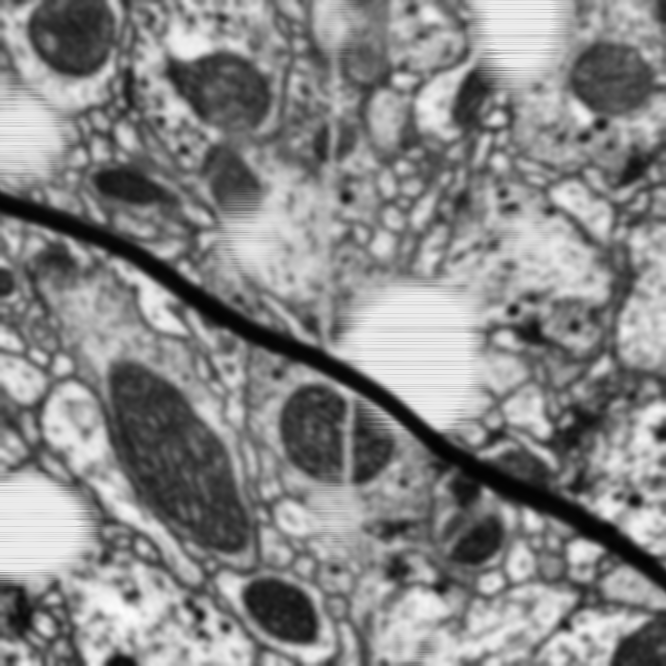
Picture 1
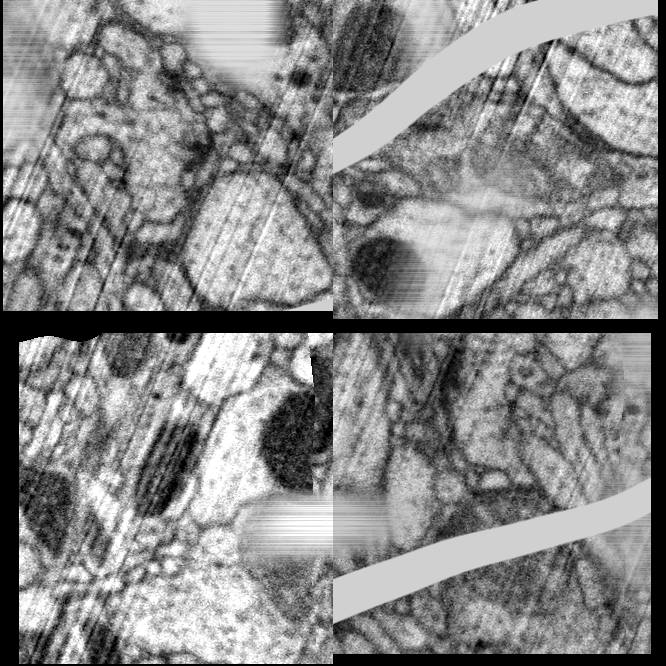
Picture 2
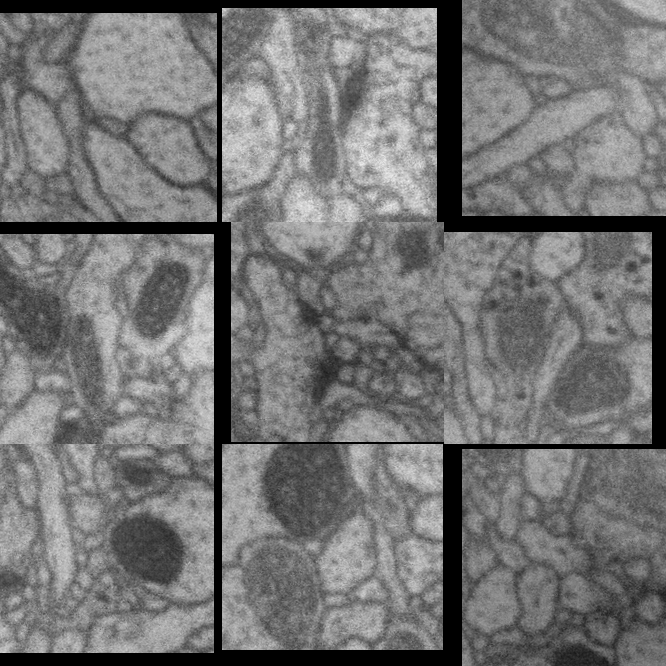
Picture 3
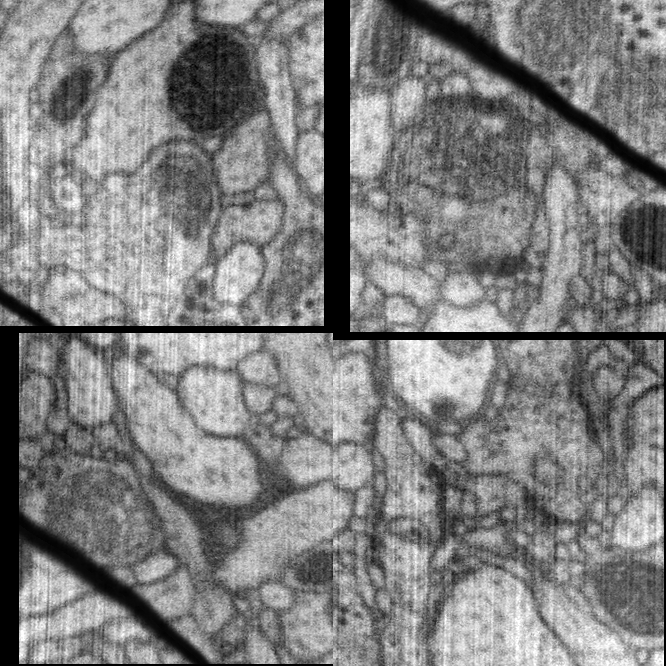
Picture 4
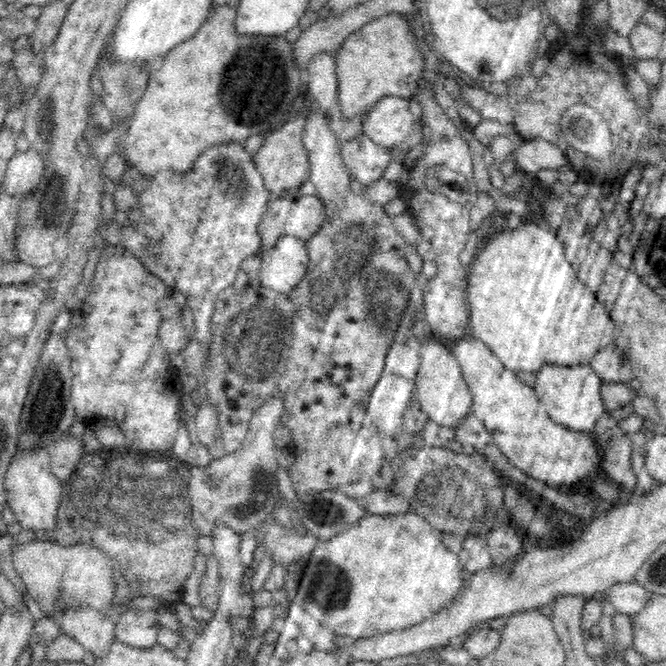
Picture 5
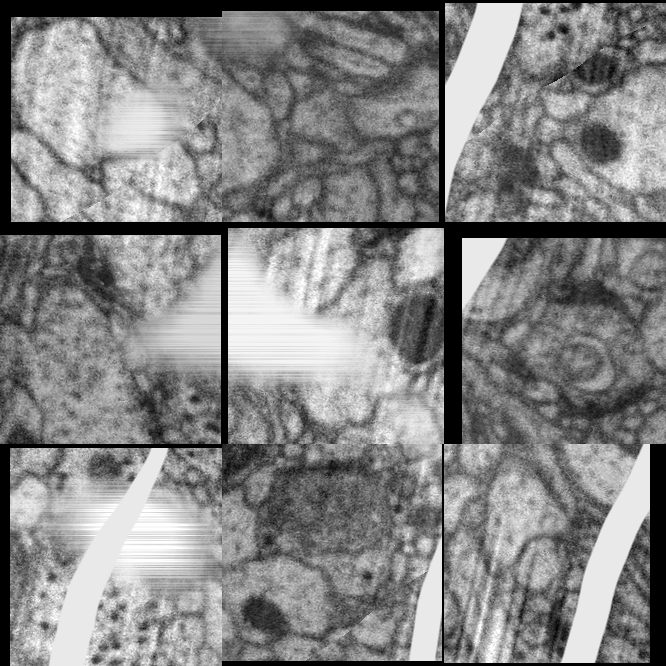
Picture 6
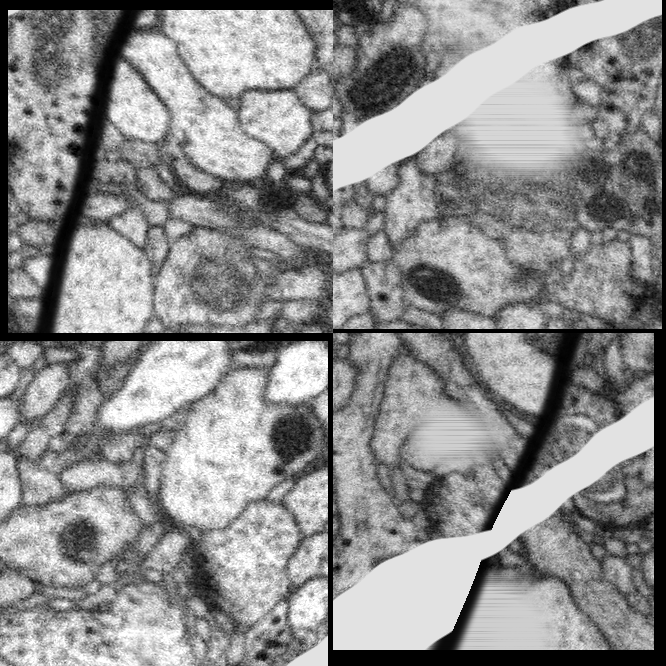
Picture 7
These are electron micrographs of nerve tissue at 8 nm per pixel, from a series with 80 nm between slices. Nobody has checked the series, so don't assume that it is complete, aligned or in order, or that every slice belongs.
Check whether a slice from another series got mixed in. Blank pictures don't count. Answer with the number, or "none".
1

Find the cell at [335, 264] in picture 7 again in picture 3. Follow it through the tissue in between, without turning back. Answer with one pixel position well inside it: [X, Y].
[512, 493]

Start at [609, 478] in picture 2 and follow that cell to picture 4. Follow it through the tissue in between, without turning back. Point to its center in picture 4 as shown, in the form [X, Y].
[146, 234]

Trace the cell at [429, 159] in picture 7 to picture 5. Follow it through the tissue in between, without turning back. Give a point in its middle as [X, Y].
[67, 453]

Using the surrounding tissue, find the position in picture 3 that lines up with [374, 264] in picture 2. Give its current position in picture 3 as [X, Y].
[128, 540]

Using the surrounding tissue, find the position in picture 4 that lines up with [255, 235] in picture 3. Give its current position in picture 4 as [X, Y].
[384, 385]

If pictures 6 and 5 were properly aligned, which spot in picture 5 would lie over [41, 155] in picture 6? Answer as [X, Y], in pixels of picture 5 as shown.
[484, 362]

